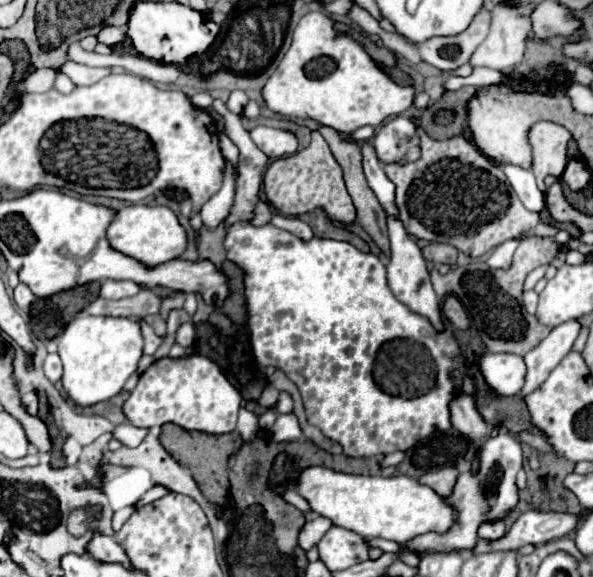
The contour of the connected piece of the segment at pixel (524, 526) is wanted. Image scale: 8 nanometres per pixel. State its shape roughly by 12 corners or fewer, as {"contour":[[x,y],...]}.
{"contour":[[529,510],[499,540],[479,538],[471,554],[541,546],[567,536],[577,516]]}

